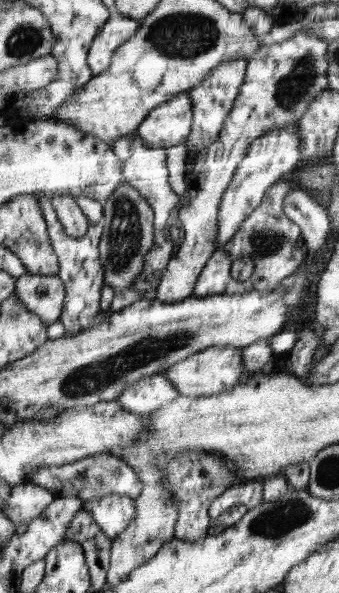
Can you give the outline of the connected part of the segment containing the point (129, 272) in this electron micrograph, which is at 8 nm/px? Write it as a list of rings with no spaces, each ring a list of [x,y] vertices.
[[[126,180],[103,203],[103,236],[99,242],[100,264],[104,267],[104,286],[110,290],[132,287],[144,271],[145,256],[156,243],[155,214],[151,205]]]

